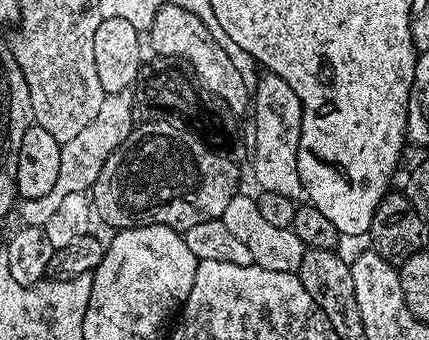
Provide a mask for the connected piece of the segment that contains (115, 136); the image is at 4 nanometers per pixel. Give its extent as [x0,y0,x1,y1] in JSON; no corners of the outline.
[18,90,131,227]

